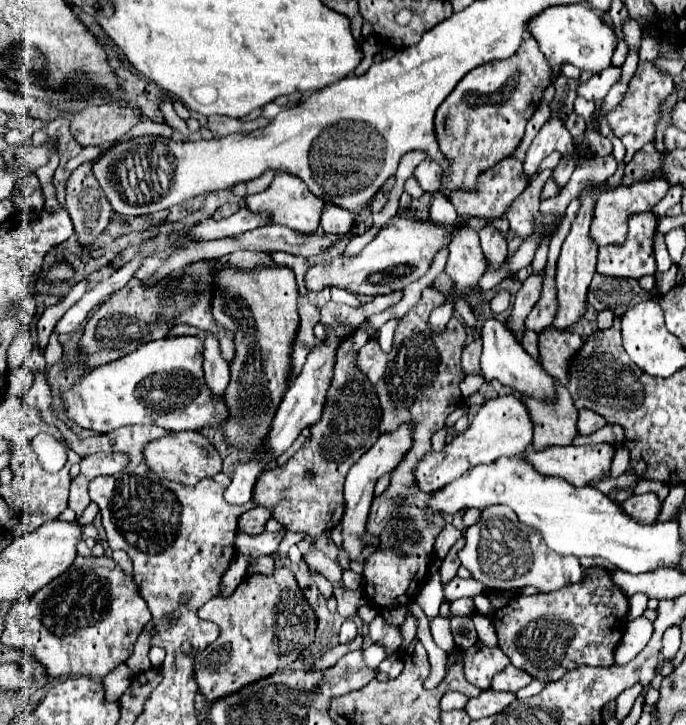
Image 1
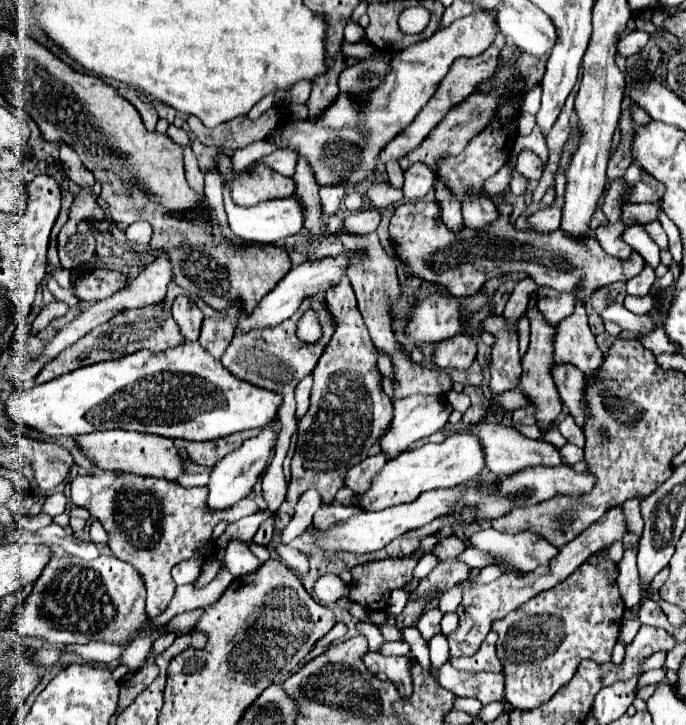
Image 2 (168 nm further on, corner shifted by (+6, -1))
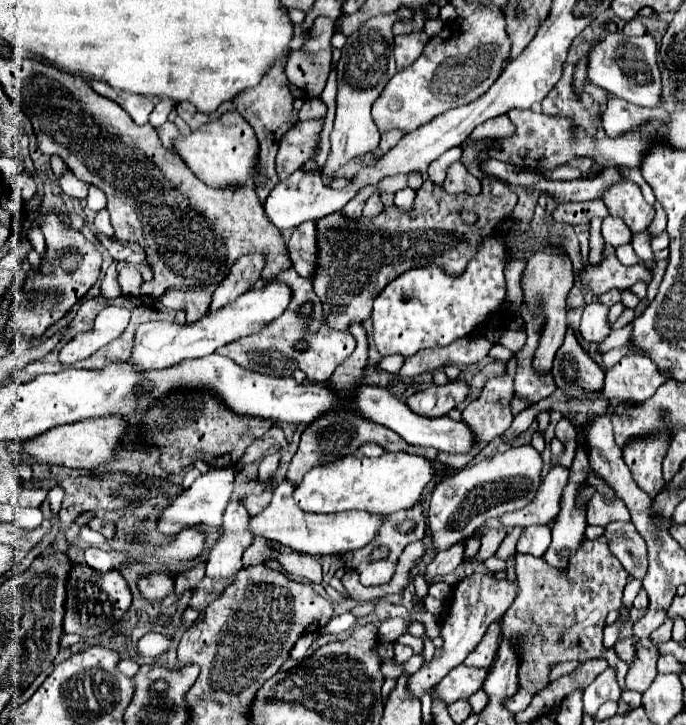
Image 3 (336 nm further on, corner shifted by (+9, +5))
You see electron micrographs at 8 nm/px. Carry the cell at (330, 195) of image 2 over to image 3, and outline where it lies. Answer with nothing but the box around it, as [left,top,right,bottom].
[322,15,394,179]

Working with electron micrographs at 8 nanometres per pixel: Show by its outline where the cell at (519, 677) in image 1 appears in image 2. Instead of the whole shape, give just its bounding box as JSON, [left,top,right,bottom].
[439,663,505,703]

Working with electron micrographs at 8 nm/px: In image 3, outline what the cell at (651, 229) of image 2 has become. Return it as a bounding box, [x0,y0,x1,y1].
[604,181,654,233]

